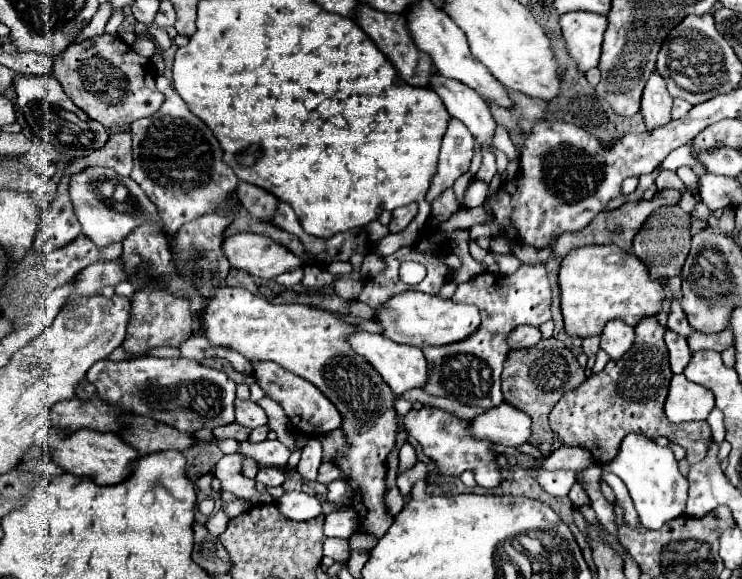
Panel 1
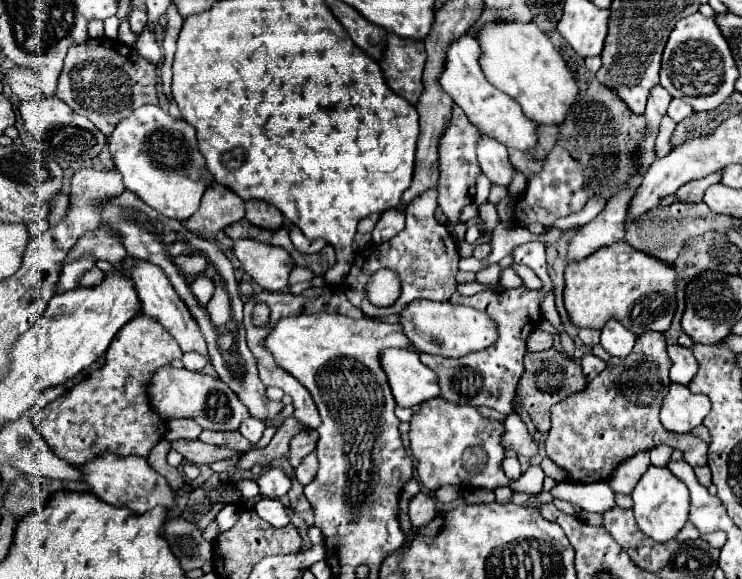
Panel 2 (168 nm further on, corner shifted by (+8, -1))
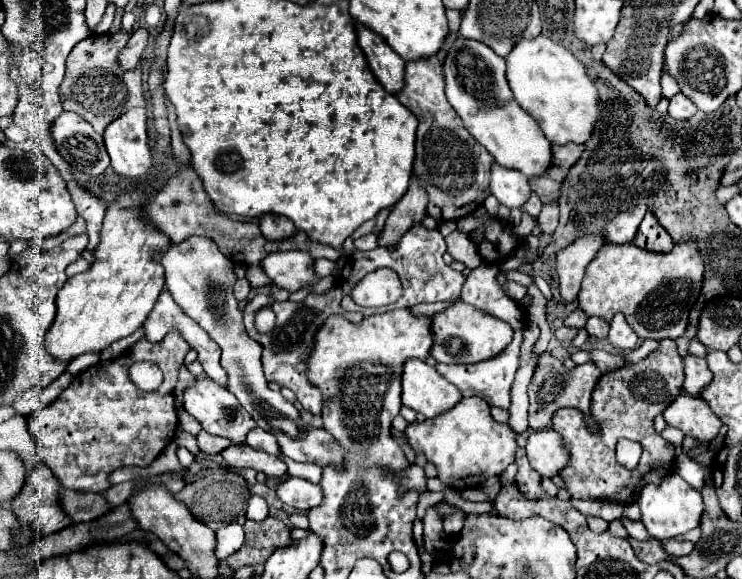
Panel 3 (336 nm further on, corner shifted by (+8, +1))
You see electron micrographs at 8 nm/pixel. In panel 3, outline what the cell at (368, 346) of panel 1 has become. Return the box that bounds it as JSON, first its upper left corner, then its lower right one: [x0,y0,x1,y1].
[403,360,461,418]

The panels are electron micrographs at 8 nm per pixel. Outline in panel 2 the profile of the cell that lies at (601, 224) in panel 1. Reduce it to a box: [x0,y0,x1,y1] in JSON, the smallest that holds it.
[675,172,721,204]

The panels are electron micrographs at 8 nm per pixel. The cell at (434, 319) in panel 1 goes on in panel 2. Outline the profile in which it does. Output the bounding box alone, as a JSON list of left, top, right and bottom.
[399,300,497,358]

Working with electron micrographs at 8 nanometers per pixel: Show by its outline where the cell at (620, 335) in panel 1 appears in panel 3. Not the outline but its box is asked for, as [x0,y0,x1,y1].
[607,314,637,350]

